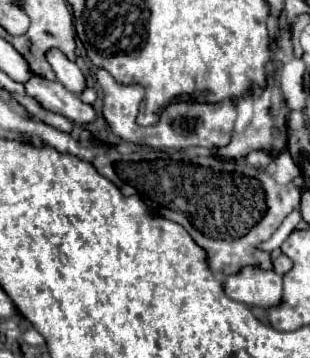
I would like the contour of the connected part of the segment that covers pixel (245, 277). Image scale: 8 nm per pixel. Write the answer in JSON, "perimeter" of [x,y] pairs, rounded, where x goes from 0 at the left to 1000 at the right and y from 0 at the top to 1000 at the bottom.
{"perimeter":[[[787,743],[768,765],[723,771],[716,799],[735,832],[800,855],[871,860],[910,838],[910,771],[832,743]]]}

